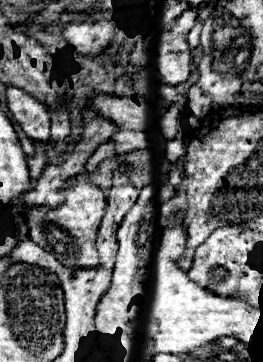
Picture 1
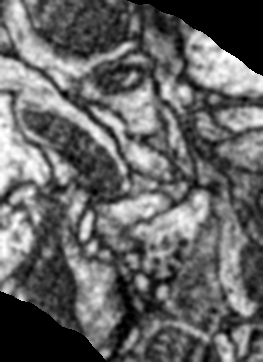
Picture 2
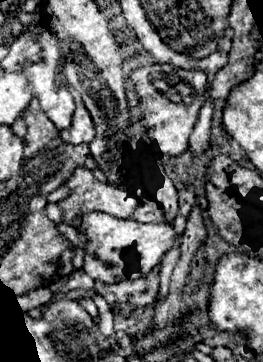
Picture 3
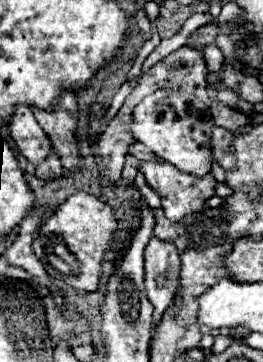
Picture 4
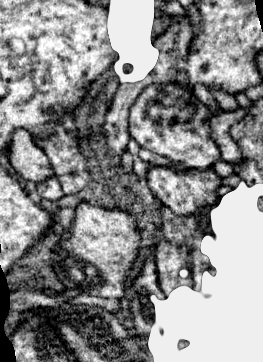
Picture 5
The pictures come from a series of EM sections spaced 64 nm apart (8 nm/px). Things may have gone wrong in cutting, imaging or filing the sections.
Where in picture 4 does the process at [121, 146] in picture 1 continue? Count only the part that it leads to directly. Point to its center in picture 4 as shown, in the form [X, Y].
[138, 150]

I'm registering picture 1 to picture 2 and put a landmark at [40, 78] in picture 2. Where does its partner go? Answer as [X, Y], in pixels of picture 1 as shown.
[106, 315]

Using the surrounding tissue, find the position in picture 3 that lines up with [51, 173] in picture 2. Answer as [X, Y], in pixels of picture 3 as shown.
[70, 128]

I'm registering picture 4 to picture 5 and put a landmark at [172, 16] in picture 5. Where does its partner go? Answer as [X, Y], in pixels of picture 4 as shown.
[197, 24]

